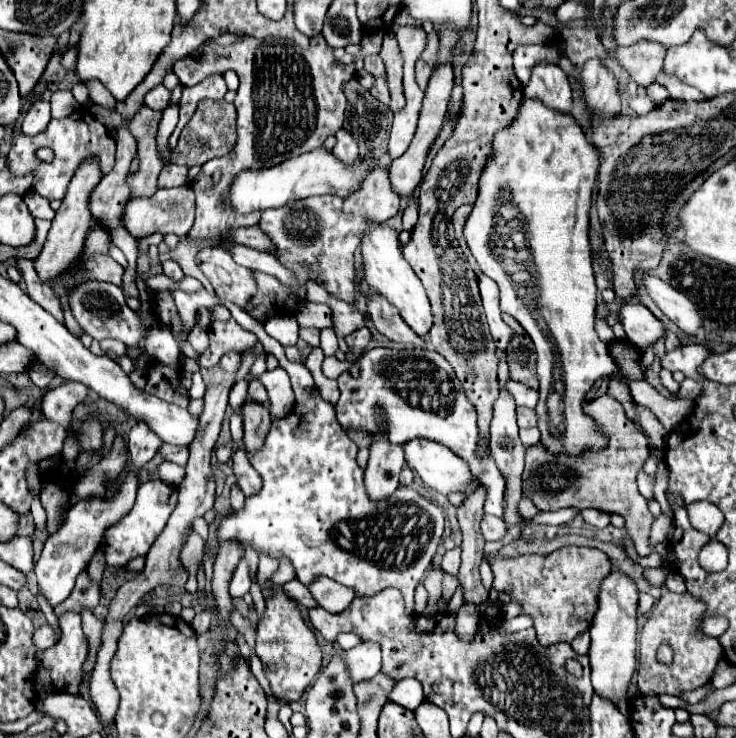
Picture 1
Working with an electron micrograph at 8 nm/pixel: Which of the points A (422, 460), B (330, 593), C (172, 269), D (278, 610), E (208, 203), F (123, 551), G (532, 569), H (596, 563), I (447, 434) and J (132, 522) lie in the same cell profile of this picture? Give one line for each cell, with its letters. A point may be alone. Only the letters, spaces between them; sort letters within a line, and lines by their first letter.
A
B
C
D
E
F J
G H
I

